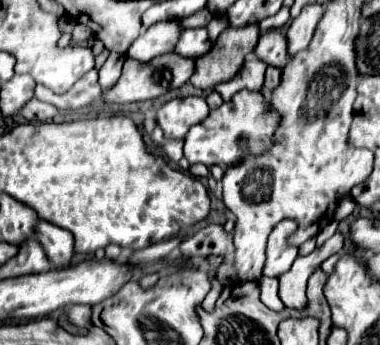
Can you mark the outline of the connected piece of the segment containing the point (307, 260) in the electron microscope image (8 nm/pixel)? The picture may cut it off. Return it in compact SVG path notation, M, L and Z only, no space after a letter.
M336 232L330 240L326 240L326 244L316 248L312 254L299 255L294 260L292 268L278 278L280 280L280 300L284 302L286 308L294 308L294 310L306 308L306 304L308 304L308 298L306 298L308 278L312 276L312 272L316 272L316 268L320 268L320 264L326 258L340 252L342 244L344 244L344 236L340 232Z

